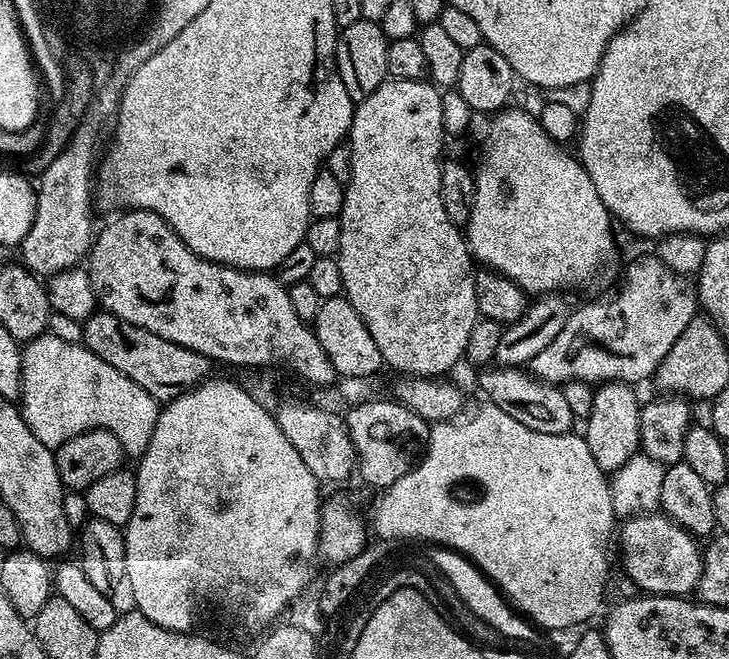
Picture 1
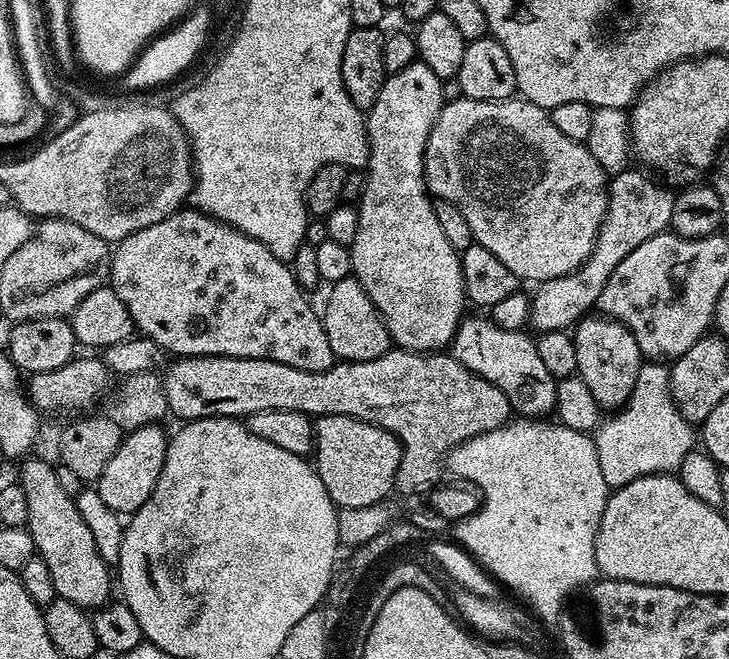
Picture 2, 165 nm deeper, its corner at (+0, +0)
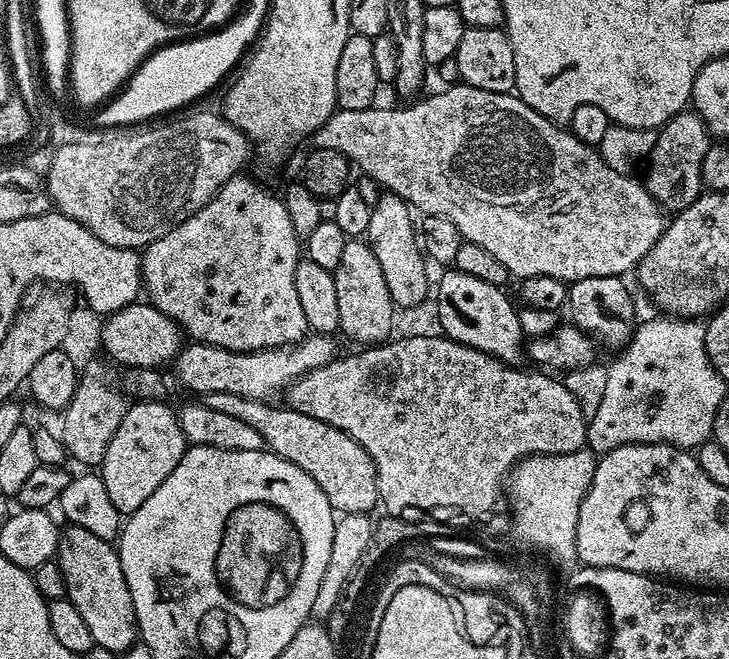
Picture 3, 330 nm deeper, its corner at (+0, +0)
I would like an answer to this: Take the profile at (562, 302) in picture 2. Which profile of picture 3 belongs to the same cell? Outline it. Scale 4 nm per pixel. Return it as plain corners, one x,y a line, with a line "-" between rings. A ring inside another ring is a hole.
692,110
679,112
658,129
657,141
646,159
648,173
642,176
642,183
665,213
675,214
686,210
686,206
690,206
702,194
702,159
711,145
711,133
700,116

